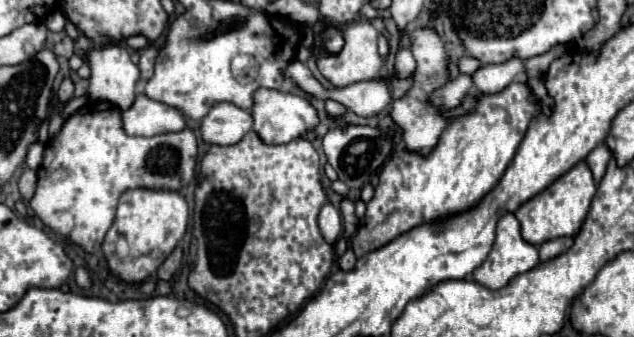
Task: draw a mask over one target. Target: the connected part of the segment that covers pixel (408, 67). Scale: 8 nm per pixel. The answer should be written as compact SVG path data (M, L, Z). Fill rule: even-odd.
M400 46L396 52L396 60L394 60L394 78L398 78L398 80L410 78L414 74L414 70L416 70L416 60L414 60L410 48Z

